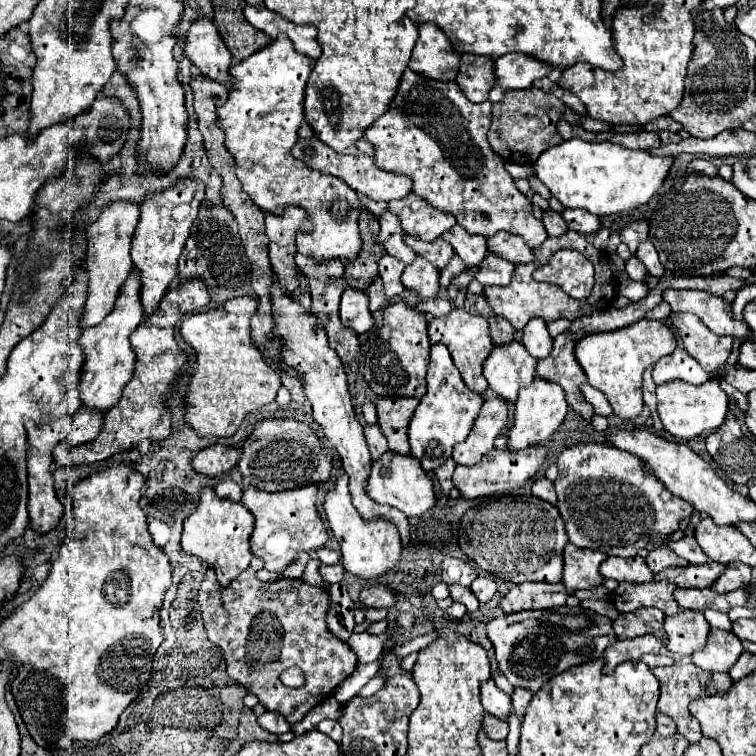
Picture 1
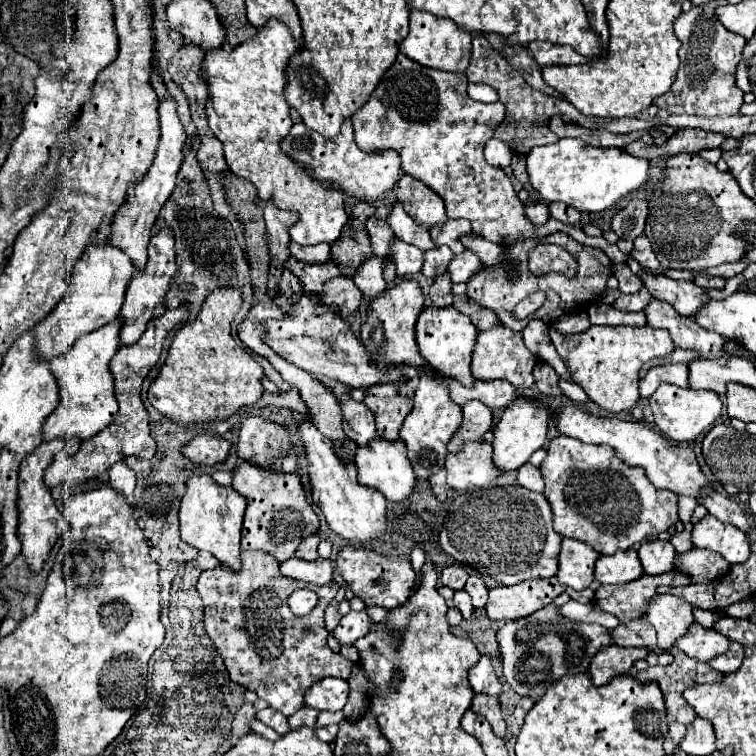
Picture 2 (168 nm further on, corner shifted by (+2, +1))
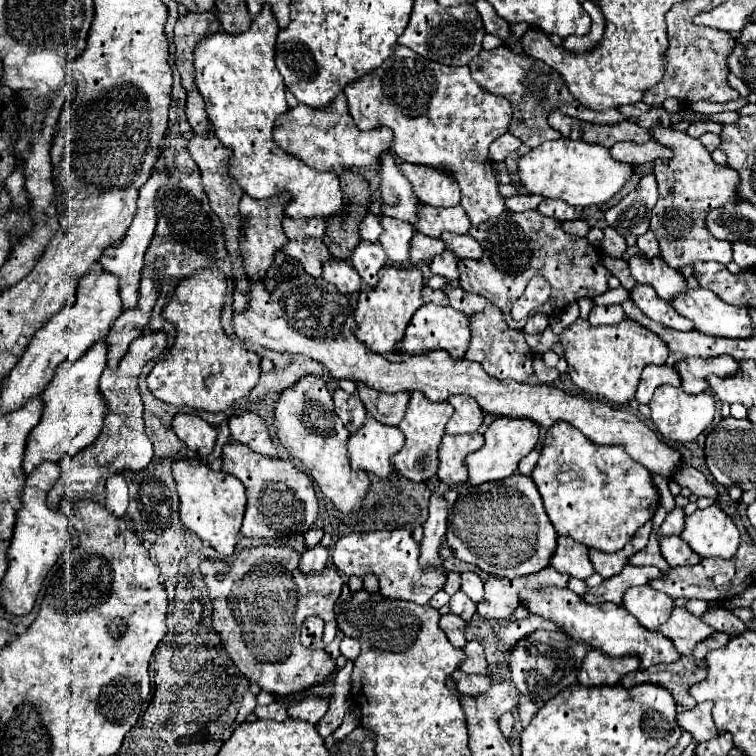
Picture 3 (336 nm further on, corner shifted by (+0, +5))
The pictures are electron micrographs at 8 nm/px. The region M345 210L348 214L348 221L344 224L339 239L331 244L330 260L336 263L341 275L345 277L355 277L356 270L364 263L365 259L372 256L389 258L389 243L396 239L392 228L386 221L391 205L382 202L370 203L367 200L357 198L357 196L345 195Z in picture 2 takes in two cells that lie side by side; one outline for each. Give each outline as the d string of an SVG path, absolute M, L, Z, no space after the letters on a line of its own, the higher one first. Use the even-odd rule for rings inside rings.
M345 195L344 203L348 221L339 239L331 244L330 260L336 263L341 275L354 278L364 260L373 256L366 222L374 215L377 205L350 195Z
M380 202L374 215L366 222L366 231L368 231L373 256L389 258L389 243L397 238L386 221L391 210L391 205Z

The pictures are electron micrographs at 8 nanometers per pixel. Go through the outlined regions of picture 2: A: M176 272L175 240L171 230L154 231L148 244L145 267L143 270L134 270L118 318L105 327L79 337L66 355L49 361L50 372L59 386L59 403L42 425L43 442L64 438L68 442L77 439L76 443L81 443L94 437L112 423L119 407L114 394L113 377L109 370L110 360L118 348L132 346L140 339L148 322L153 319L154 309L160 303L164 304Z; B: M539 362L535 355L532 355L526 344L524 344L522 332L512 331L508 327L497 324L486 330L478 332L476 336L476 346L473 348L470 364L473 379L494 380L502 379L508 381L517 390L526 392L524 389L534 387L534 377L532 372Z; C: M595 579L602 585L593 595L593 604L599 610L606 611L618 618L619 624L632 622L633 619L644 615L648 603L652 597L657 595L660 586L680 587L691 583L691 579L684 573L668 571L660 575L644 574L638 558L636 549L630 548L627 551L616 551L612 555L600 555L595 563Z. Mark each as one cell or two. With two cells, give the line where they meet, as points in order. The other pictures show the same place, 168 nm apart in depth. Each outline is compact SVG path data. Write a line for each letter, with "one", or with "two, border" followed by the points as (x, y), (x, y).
A: two, border (119, 317), (118, 332), (119, 347)
B: one
C: two, border (643, 574), (629, 582), (602, 584)

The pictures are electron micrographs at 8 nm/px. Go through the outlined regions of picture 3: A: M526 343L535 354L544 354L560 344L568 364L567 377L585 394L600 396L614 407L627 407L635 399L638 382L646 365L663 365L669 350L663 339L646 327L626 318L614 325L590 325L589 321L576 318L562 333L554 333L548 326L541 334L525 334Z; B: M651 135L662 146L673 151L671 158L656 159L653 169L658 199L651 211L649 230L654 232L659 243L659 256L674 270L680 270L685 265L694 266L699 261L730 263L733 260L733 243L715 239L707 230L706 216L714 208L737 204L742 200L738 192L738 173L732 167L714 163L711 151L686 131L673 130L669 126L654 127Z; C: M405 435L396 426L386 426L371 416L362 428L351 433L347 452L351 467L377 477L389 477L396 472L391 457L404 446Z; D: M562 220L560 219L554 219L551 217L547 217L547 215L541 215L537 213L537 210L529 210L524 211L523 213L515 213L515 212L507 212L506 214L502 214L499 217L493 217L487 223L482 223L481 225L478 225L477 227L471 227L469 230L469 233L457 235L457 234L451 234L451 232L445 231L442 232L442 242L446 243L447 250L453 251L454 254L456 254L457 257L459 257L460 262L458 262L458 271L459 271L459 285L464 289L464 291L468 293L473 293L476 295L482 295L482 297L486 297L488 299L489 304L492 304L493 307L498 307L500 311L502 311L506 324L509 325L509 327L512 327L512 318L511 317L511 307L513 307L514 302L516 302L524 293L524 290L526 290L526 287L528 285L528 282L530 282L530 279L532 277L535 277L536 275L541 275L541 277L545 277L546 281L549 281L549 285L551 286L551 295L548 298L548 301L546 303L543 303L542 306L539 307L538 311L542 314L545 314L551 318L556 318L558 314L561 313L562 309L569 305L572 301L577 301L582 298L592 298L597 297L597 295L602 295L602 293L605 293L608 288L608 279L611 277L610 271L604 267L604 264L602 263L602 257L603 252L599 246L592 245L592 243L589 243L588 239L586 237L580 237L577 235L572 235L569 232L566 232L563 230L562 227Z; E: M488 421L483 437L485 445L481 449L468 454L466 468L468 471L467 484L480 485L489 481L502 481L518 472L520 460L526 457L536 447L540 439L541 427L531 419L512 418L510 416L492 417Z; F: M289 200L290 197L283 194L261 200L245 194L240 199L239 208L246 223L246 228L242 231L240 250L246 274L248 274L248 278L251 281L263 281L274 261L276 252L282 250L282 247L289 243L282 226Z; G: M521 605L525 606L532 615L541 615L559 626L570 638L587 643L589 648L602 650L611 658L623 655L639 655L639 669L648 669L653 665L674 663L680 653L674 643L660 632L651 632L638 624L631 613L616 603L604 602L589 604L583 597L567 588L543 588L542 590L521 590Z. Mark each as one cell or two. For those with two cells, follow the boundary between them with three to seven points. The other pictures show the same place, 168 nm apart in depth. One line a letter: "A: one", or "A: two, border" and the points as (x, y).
A: one
B: one
C: one
D: two, border (468, 234), (471, 234), (479, 242), (482, 247), (482, 254), (476, 259), (461, 259)
E: one
F: one
G: one

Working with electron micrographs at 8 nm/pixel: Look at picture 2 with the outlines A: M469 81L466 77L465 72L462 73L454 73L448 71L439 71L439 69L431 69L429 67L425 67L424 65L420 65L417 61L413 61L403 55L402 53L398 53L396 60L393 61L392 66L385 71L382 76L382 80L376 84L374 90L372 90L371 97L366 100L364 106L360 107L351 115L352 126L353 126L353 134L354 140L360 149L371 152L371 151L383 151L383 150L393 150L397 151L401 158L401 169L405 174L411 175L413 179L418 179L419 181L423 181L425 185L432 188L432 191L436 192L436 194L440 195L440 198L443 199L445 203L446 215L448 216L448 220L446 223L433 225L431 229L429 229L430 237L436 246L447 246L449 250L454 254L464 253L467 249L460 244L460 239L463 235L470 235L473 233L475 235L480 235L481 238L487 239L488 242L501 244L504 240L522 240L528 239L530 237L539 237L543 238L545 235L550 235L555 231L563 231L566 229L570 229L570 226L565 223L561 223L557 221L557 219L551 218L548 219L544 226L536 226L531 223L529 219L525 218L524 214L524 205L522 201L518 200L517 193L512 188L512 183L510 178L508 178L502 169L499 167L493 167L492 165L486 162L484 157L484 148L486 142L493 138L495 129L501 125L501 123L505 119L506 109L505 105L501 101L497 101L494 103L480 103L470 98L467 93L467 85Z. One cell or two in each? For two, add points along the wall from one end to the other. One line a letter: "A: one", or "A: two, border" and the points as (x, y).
A: two, border (448, 218), (464, 218), (470, 224), (472, 232)

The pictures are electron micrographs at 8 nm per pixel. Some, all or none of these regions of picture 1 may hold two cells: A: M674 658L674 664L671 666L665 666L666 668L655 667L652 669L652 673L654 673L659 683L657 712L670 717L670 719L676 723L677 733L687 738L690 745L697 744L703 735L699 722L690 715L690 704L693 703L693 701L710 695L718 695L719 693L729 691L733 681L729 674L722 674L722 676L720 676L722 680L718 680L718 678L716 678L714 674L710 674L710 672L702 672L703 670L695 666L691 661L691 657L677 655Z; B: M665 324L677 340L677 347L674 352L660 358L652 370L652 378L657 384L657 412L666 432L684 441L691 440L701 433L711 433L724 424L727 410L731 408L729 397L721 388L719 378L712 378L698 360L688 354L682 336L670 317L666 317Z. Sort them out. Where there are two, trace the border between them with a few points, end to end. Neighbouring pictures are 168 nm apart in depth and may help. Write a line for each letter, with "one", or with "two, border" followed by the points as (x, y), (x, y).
A: one
B: two, border (712, 378), (699, 384), (681, 379), (669, 379), (657, 385)

